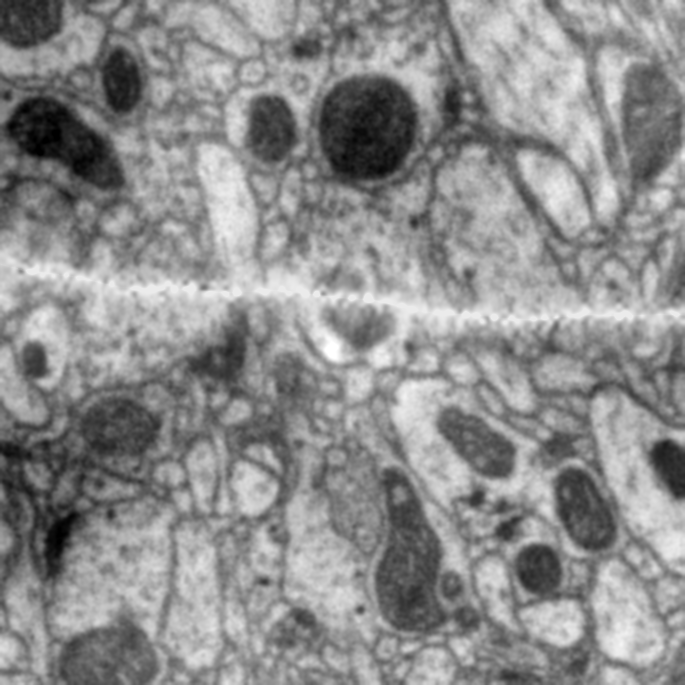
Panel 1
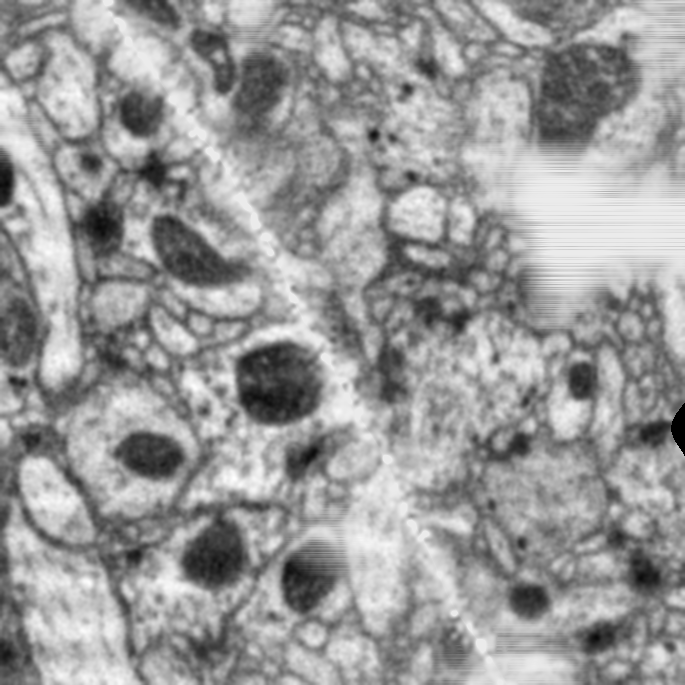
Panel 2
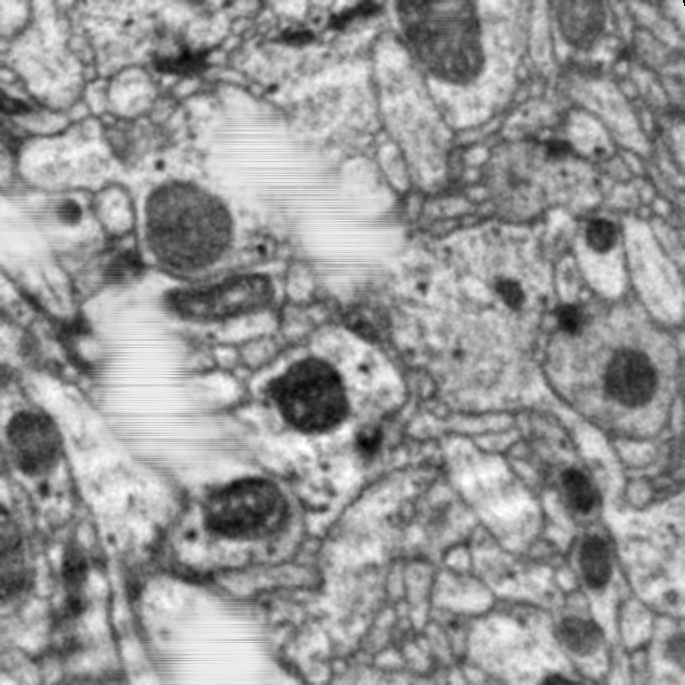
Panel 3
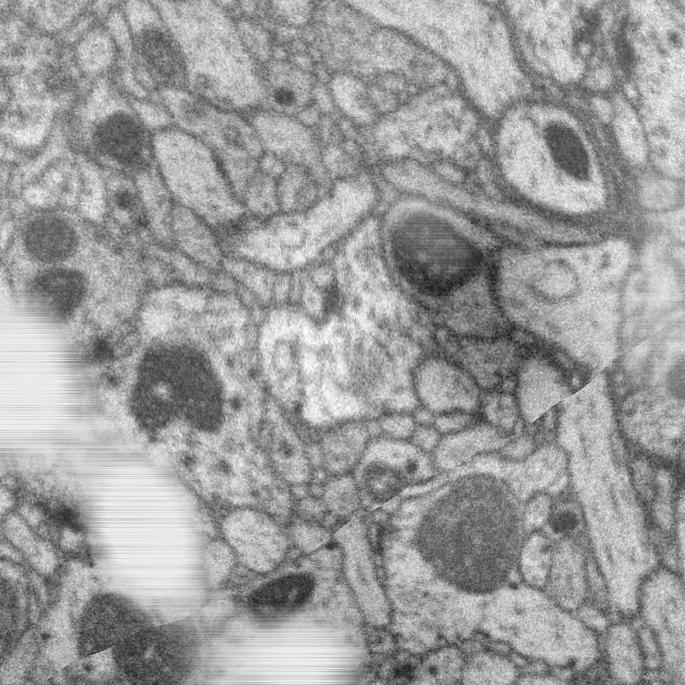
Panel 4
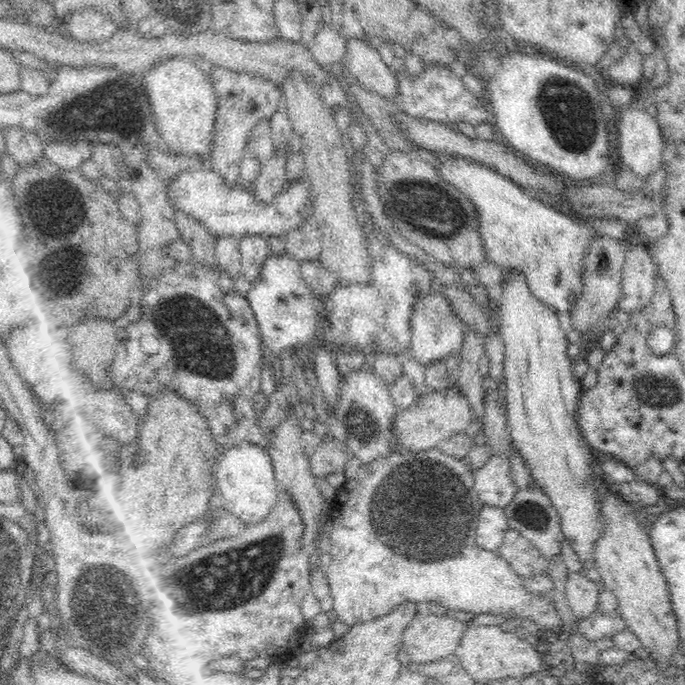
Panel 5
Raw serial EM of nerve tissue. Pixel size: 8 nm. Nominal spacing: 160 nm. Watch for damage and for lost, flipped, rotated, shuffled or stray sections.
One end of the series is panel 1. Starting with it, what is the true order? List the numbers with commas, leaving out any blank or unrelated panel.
1, 2, 3, 4, 5

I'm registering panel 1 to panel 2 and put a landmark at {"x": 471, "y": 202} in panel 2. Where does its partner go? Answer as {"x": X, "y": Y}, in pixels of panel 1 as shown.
{"x": 206, "y": 513}

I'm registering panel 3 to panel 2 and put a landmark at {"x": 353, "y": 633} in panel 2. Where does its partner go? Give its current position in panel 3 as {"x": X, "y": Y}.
{"x": 499, "y": 555}

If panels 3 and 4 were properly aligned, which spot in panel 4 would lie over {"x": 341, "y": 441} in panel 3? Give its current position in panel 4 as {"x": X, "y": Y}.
{"x": 345, "y": 297}

